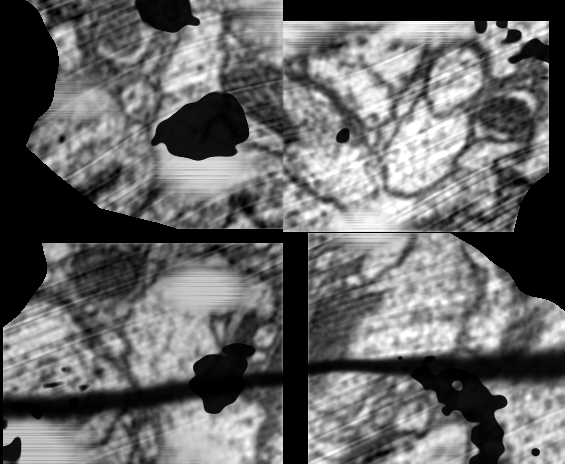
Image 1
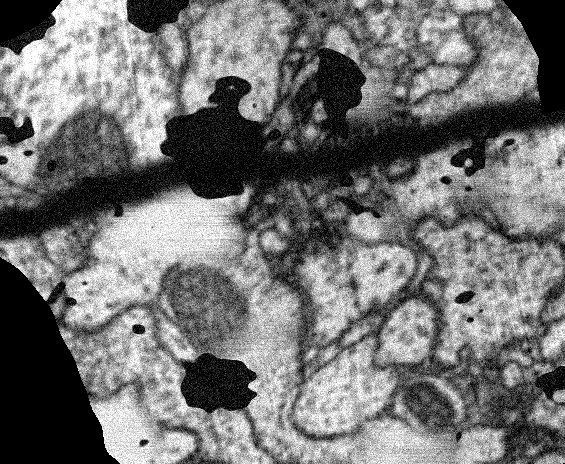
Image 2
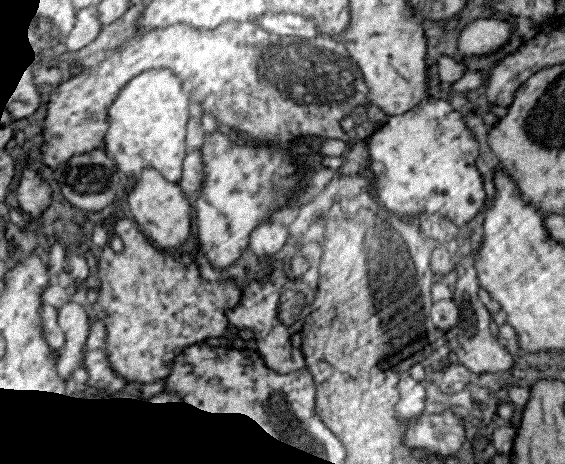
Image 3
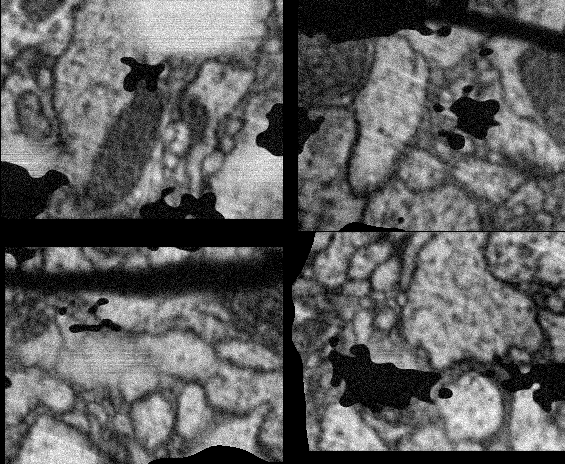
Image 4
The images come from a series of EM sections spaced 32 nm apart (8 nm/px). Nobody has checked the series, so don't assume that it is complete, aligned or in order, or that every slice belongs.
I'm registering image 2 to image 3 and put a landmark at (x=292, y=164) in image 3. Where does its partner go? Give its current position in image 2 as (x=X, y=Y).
(x=306, y=261)

